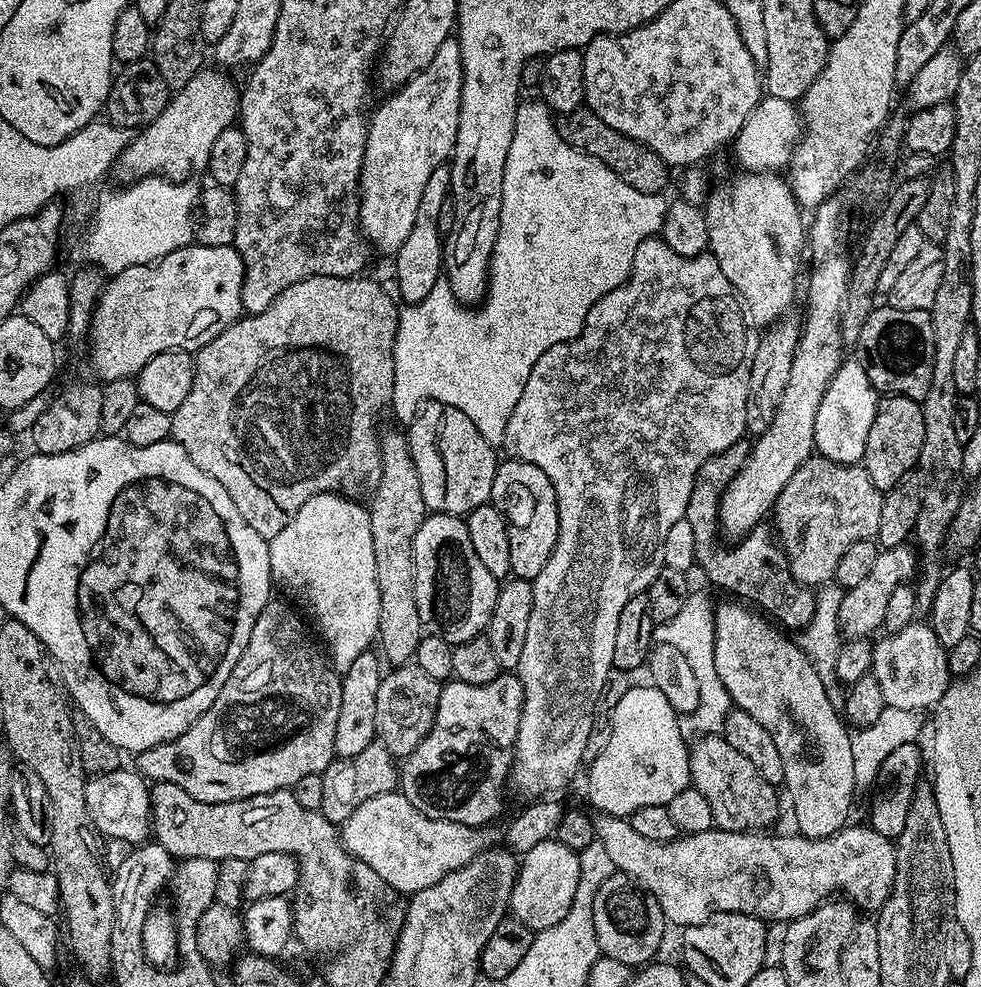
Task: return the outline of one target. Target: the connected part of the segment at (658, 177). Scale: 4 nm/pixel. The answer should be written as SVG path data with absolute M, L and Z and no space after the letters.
M587 106L563 113L556 120L556 129L567 144L590 154L590 158L598 158L598 162L610 166L610 170L614 170L614 174L618 174L622 182L630 182L634 190L642 190L642 194L665 191L664 187L668 184L668 172L670 172L669 165L665 164L662 158L658 158L658 154L654 154L650 146L642 146L642 142L614 130L614 126L606 126L606 122L602 122L602 118L598 118L598 114L594 114L594 110L590 110Z

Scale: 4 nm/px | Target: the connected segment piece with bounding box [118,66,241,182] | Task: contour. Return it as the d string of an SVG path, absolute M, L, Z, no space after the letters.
M208 66L196 72L186 86L175 89L174 95L169 99L166 110L154 118L146 127L139 129L131 137L130 142L120 153L118 161L118 172L124 182L143 180L145 176L163 176L166 180L177 182L187 181L192 178L195 172L203 173L208 166L210 149L214 147L214 142L218 139L218 134L222 130L233 127L237 123L240 110L241 89L232 85L232 80L227 71L217 70L215 67Z

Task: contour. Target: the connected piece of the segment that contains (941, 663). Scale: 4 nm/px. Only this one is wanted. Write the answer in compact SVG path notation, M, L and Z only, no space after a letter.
M920 623L889 631L884 634L888 636L881 635L881 640L873 643L870 675L878 678L887 707L915 712L935 709L948 685L953 683L954 677L948 668L949 649L938 642L938 634L934 634L931 623Z

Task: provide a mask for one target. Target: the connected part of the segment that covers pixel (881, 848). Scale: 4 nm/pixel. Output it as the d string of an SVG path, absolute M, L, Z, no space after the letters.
M603 814L595 817L596 822L596 838L602 842L602 846L606 846L606 851L610 854L610 858L614 862L617 873L629 876L630 879L639 884L650 893L660 904L660 909L664 915L665 921L669 925L677 924L680 930L706 922L706 918L710 918L715 912L743 912L746 904L744 904L744 892L748 896L756 896L760 892L760 876L764 879L764 893L761 894L755 911L761 917L769 918L773 916L776 920L787 922L789 920L797 920L806 914L810 914L818 905L823 904L825 900L835 897L837 894L843 894L851 903L855 904L857 909L866 911L868 914L879 913L880 907L886 902L886 898L890 894L890 890L894 886L894 874L896 873L896 846L893 841L887 840L882 834L875 832L871 826L863 826L864 828L852 828L853 826L845 826L840 831L835 832L833 836L824 836L821 840L811 840L808 836L793 834L793 836L768 836L772 834L761 834L759 831L751 832L727 832L721 828L713 826L709 832L693 832L691 834L681 835L674 840L666 842L654 842L654 838L645 838L643 834L638 834L638 830L634 830L631 819L623 816L606 816Z

